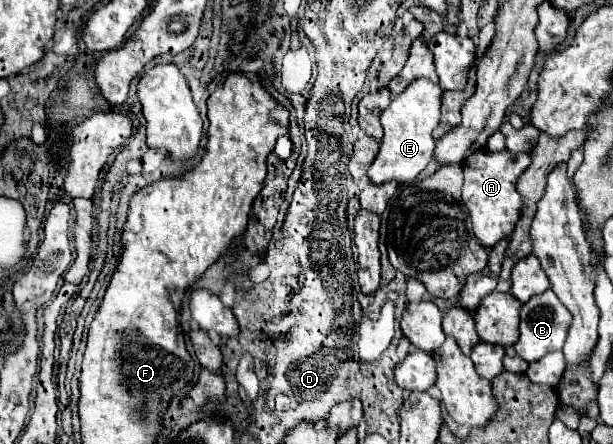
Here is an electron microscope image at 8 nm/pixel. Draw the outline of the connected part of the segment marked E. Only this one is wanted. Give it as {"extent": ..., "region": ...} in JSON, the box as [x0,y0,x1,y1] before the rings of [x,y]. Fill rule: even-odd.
{"extent":[367,78,443,184],"region":[[[417,78],[381,112],[381,126],[385,130],[385,136],[381,140],[379,154],[367,172],[373,184],[381,184],[387,180],[411,182],[431,162],[435,150],[435,140],[431,134],[439,124],[441,94],[443,90],[439,88],[439,84],[427,78]]]}

